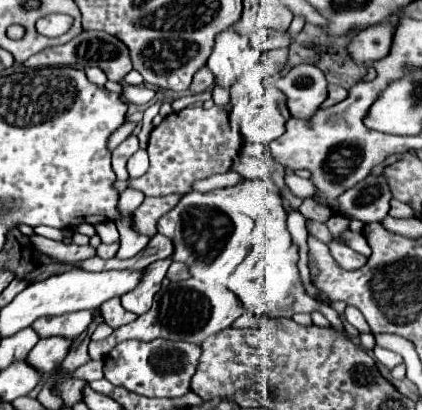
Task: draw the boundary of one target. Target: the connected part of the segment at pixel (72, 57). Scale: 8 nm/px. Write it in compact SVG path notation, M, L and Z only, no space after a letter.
M84 30L80 36L72 38L70 42L66 42L62 46L46 48L46 50L34 54L32 58L28 58L24 62L24 66L28 66L28 68L70 66L70 68L82 68L82 70L88 66L96 66L96 68L102 68L104 74L108 76L108 80L112 80L112 82L122 82L124 76L132 70L132 64L128 58L128 48L116 36L110 36L106 32L96 32L96 30Z

